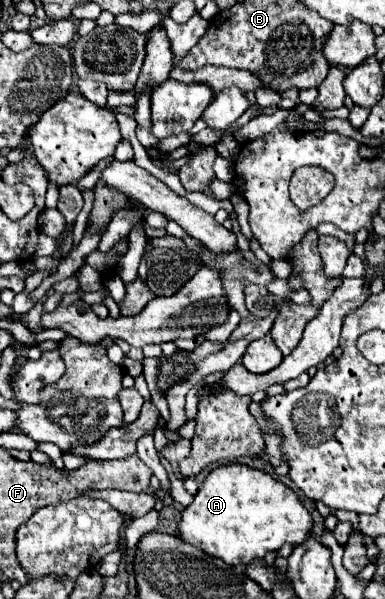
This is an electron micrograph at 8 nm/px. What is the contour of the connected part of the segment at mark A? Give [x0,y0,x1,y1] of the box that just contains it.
[176,464,310,566]

